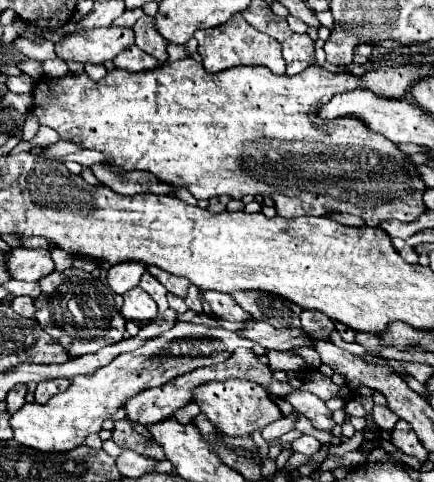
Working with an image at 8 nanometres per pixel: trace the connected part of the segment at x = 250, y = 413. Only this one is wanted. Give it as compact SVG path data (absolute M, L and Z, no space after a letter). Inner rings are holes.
M229 379L225 383L203 383L197 387L193 395L193 403L201 407L201 411L207 415L207 419L215 425L215 429L229 437L241 437L251 435L257 429L263 429L265 425L281 419L279 407L267 397L265 389L253 381L243 379Z

